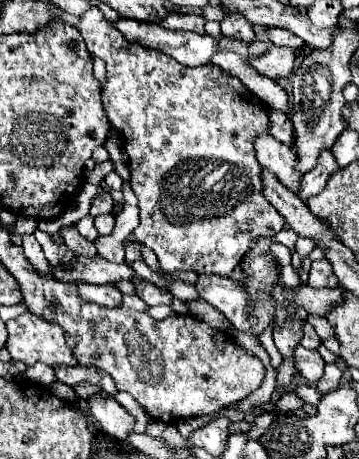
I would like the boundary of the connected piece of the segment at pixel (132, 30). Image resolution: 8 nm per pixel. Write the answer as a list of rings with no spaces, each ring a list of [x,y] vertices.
[[[119,18],[111,22],[111,26],[119,30],[125,40],[163,50],[165,54],[175,56],[175,60],[187,68],[211,62],[211,56],[217,52],[217,42],[213,36],[195,36],[191,32],[167,30],[161,24],[147,24],[127,18]]]

